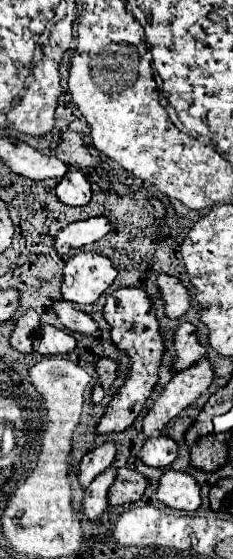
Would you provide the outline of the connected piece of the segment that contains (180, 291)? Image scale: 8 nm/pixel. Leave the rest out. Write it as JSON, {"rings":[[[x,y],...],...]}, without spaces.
{"rings":[[[160,274],[158,286],[162,290],[162,300],[166,302],[166,314],[170,318],[180,318],[182,314],[186,314],[192,308],[190,290],[176,276]]]}

